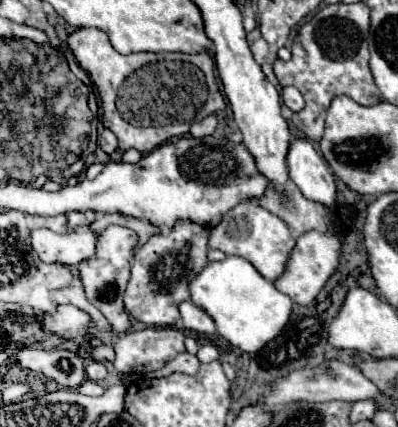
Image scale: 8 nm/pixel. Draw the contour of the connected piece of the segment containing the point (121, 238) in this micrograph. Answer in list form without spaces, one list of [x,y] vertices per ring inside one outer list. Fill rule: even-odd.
[[[109,225],[107,229],[97,233],[95,255],[77,265],[79,279],[83,283],[83,289],[85,289],[89,303],[93,303],[107,317],[111,327],[119,333],[123,333],[131,327],[129,315],[127,315],[125,305],[123,305],[123,291],[127,287],[127,281],[129,281],[129,265],[133,259],[135,245],[137,245],[137,235],[131,229],[121,227],[121,225]]]

